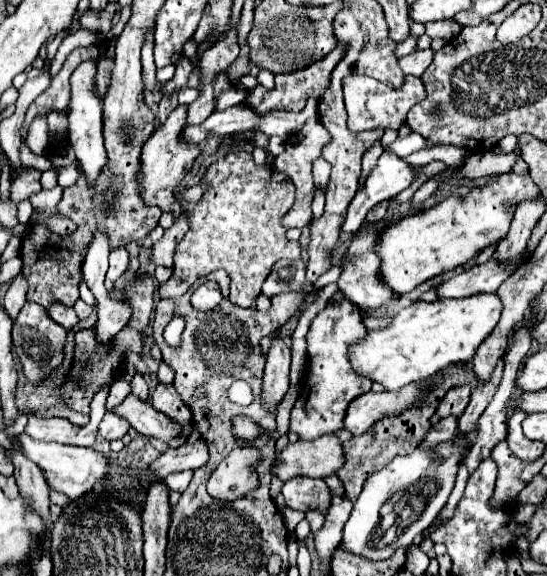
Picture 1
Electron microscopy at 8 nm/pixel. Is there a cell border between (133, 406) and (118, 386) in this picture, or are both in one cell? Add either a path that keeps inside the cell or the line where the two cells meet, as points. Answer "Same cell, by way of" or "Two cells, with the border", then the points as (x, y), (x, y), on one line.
Two cells, with the border (112, 412), (112, 410), (117, 405), (120, 405), (125, 400), (125, 397), (128, 397), (132, 393)

